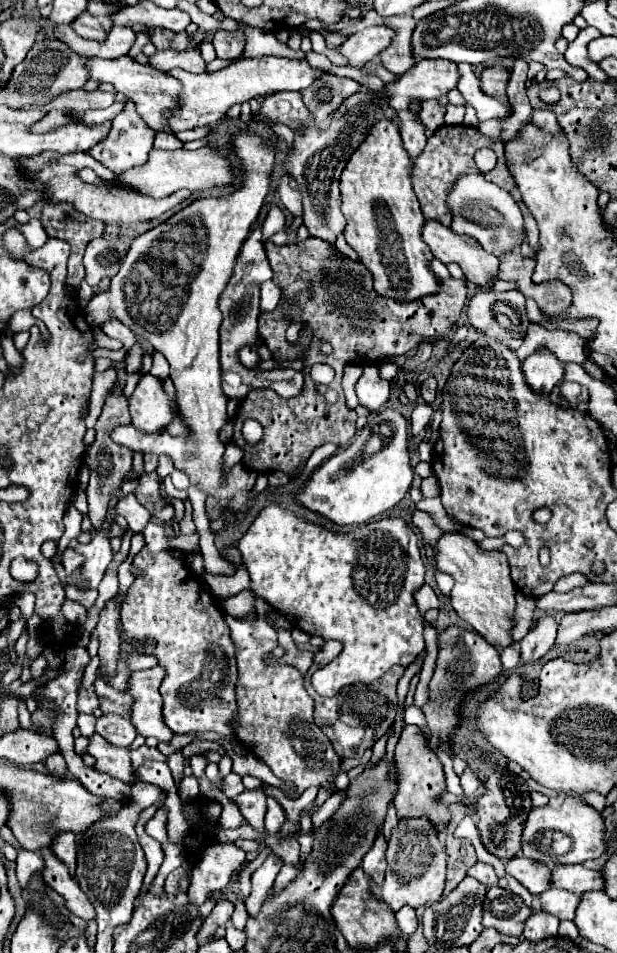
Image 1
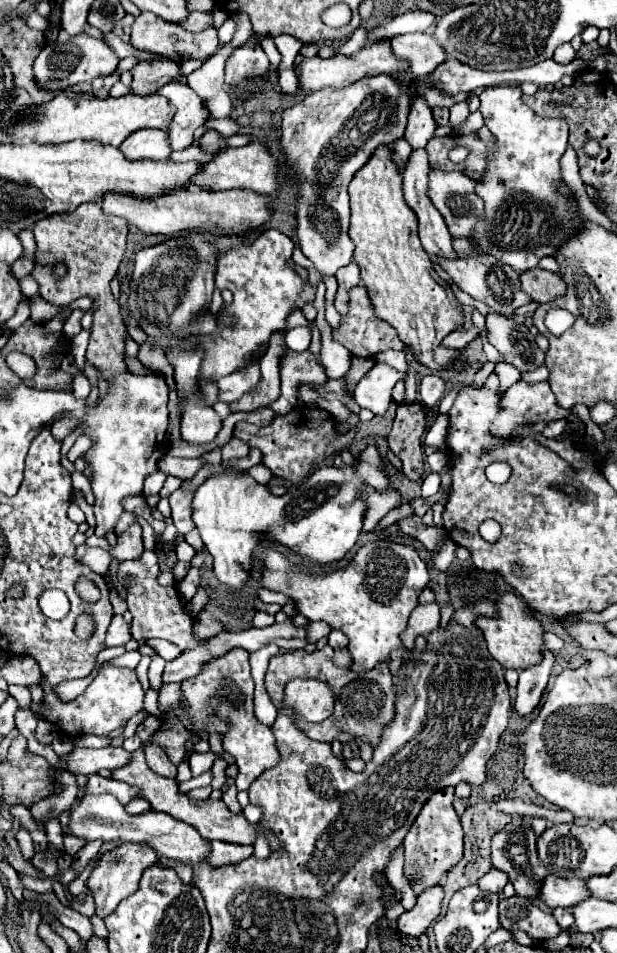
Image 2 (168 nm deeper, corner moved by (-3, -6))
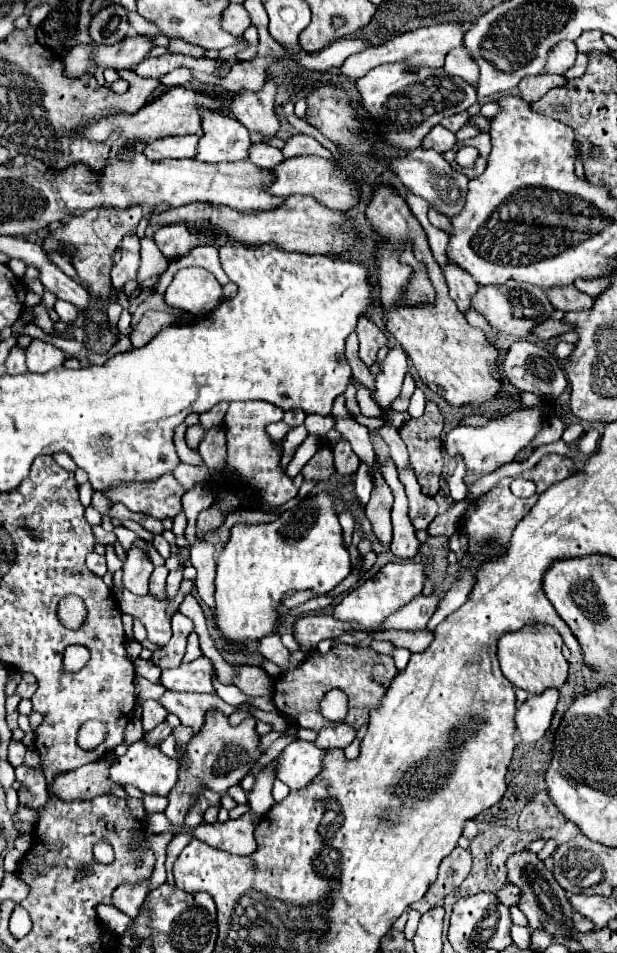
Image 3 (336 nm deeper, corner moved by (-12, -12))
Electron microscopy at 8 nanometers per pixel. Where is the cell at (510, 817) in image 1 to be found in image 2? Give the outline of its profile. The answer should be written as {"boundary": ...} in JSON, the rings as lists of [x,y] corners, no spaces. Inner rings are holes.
{"boundary":[[[512,820],[504,832],[498,832],[498,836],[494,836],[492,840],[492,864],[506,872],[516,896],[524,896],[528,900],[538,900],[540,898],[540,886],[546,878],[546,868],[540,866],[538,854],[536,854],[536,834],[532,832],[530,826],[526,826],[524,820]]]}

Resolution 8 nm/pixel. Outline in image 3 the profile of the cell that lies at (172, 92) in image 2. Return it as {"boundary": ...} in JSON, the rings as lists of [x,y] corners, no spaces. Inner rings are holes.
{"boundary":[[[199,106],[203,136],[197,146],[195,160],[199,162],[235,162],[247,156],[251,146],[247,128],[233,116],[225,116],[219,110]]]}

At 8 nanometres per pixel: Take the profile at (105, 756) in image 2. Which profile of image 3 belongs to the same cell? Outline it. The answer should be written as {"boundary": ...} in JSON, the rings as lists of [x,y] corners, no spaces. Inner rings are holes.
{"boundary":[[[135,742],[109,766],[109,778],[119,784],[133,784],[145,794],[167,796],[177,782],[179,762],[165,756],[159,746]]]}

